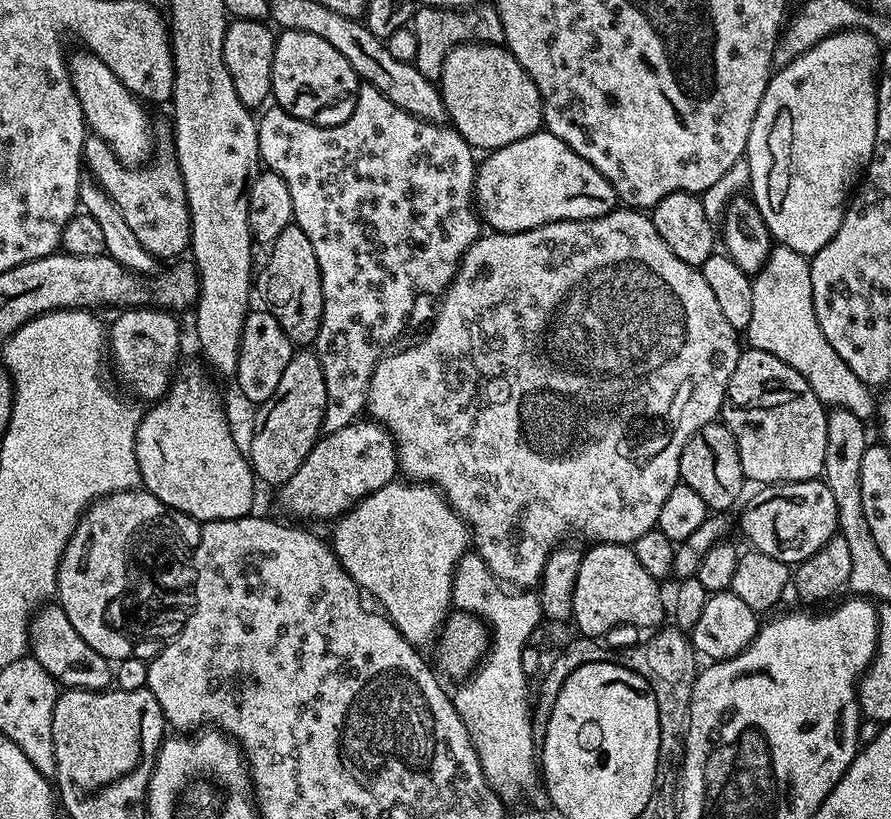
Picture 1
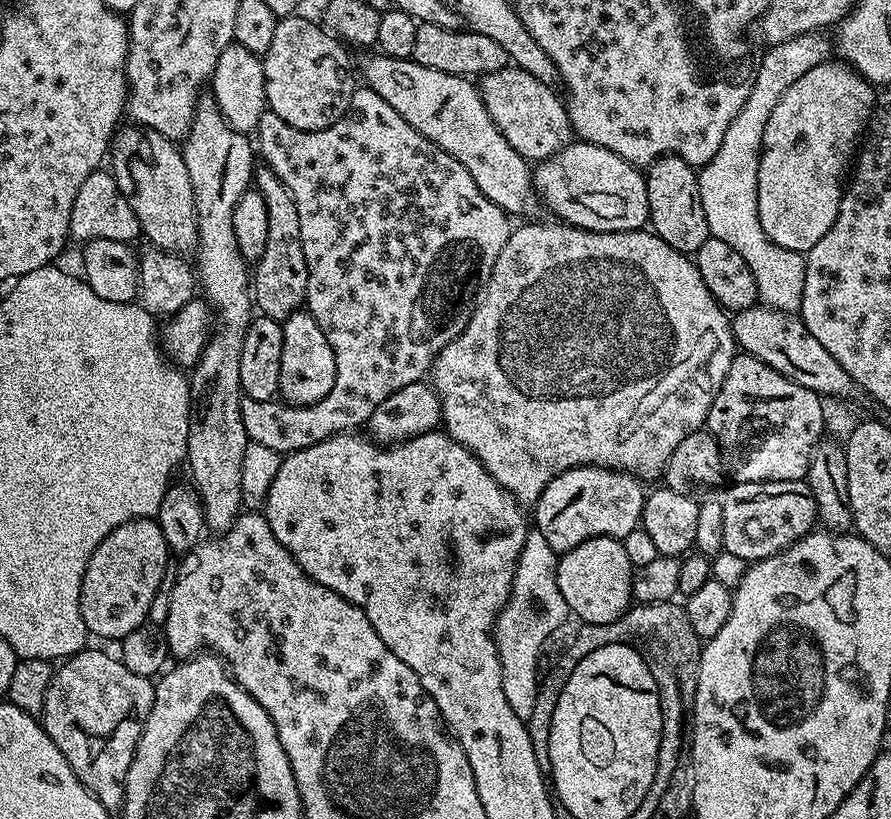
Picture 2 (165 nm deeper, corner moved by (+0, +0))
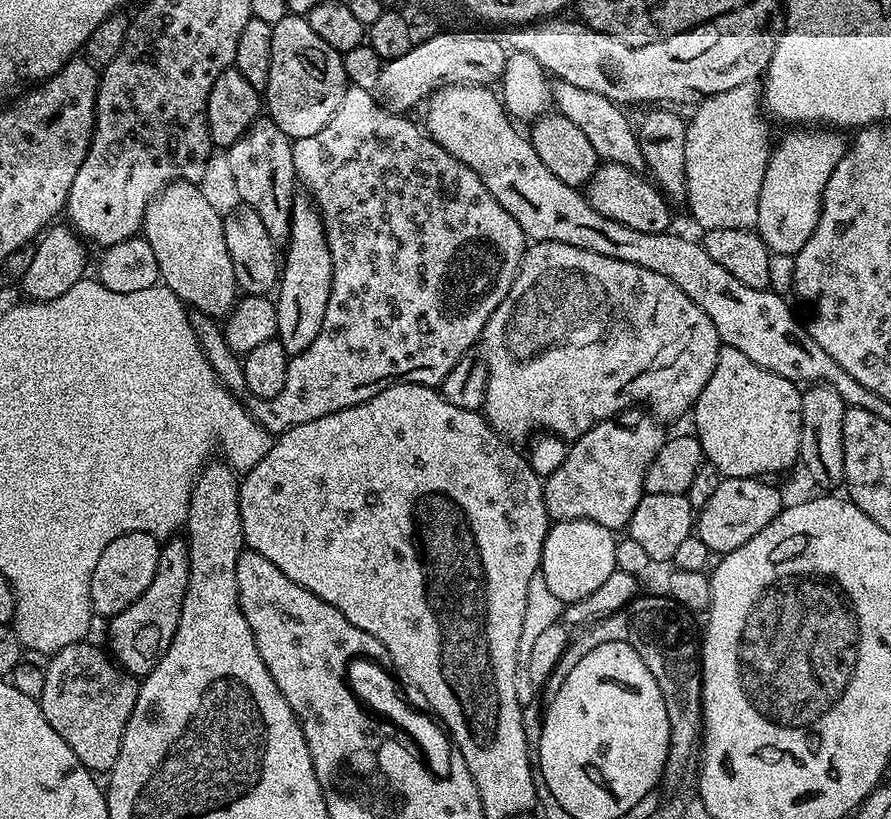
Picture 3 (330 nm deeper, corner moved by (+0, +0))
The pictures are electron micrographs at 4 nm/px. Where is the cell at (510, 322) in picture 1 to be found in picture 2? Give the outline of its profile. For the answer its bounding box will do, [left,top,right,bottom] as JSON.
[430,222,738,506]

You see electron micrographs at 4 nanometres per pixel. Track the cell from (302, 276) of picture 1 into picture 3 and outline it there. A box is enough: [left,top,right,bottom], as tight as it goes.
[226,118,298,246]

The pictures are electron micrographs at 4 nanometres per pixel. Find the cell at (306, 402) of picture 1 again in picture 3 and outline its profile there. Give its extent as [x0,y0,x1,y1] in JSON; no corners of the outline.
[274,194,332,357]

